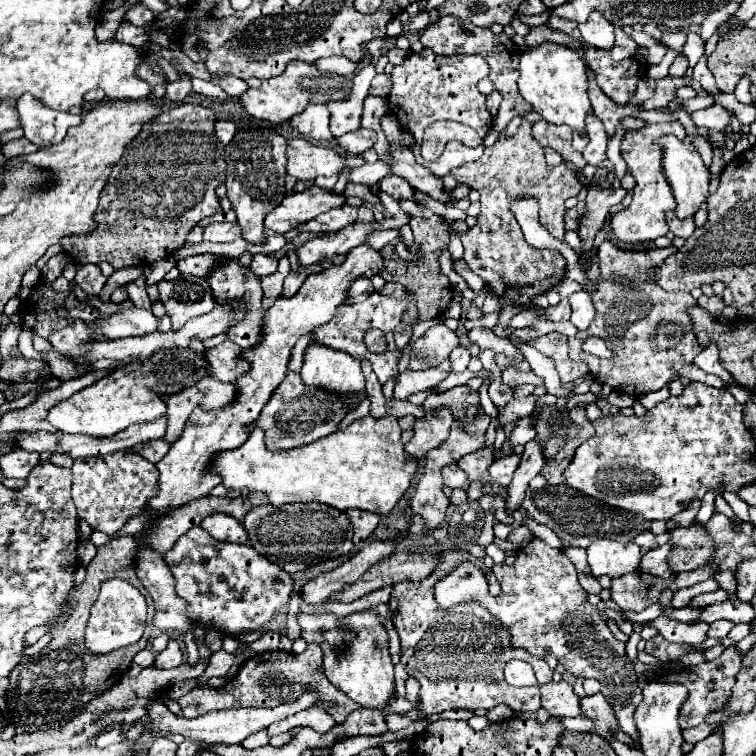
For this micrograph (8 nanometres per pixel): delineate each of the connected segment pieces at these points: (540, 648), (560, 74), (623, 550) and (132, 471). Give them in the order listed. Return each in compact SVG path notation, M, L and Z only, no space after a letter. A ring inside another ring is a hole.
M534 536L526 546L518 550L512 566L496 564L494 576L500 584L498 596L490 594L488 582L478 566L470 562L456 566L444 580L434 586L438 608L448 610L460 602L479 602L502 624L506 624L506 630L512 634L512 644L516 648L524 648L536 658L546 658L548 654L554 654L572 676L596 678L602 684L600 692L606 696L616 712L620 728L628 732L638 744L632 712L642 700L642 690L638 686L634 662L626 656L624 644L614 638L606 622L600 618L598 608L588 604L588 594L580 586L576 568L564 554L564 550L552 548Z
M542 44L538 48L526 48L520 60L518 88L522 98L542 114L550 124L566 124L580 136L586 136L586 116L592 114L588 98L588 66L582 62L576 50L560 44Z
M596 540L588 546L588 564L592 574L620 578L628 572L636 572L640 564L640 548L634 542L622 544L612 540Z
M130 450L112 452L106 456L76 458L72 474L72 500L76 504L78 516L86 520L92 530L104 534L116 534L132 516L142 512L148 496L156 492L156 466L148 464L148 460Z

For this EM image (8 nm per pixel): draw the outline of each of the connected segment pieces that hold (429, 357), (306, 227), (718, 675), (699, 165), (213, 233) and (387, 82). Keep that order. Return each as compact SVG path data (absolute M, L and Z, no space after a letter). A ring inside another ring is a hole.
M438 324L434 328L426 330L426 334L412 344L408 370L440 366L456 346L458 346L456 332L452 332L444 324Z
M344 206L336 212L328 212L324 216L316 216L300 226L296 226L300 232L338 232L348 224L354 224L356 220L356 208Z
M734 646L726 648L720 658L712 662L702 662L698 666L680 666L676 670L660 670L652 672L652 680L656 682L678 682L688 688L688 698L680 706L680 728L696 726L704 720L708 712L714 712L716 708L724 706L724 700L728 700L728 692L732 692L732 686L736 682L736 672L740 670L742 656Z
M664 136L664 140L660 140L660 146L664 148L664 172L668 176L668 182L672 184L674 196L676 196L676 216L680 216L680 220L694 216L696 210L706 202L708 198L708 184L710 184L710 170L706 168L706 164L702 162L700 154L696 152L696 148L692 144L680 142L676 140L676 136Z
M222 222L222 224L210 224L204 230L204 240L210 242L232 242L240 236L240 226L238 224L230 224L230 222Z
M382 72L382 74L376 74L376 78L374 78L372 86L370 86L370 94L386 98L390 94L390 88L392 88L392 78L390 78L390 74Z

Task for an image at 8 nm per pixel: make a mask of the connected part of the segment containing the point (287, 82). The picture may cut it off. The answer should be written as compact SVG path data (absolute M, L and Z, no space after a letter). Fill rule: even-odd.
M294 60L292 64L288 64L288 68L280 76L276 76L272 80L264 80L260 88L248 88L240 96L240 102L250 120L266 120L272 124L282 124L282 122L290 120L294 114L302 112L308 104L344 100L344 96L348 96L350 88L352 88L352 82L348 76L322 74L320 70L316 70L314 64Z

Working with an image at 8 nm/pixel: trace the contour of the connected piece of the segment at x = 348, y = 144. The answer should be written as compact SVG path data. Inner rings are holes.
M358 128L356 132L348 132L338 138L340 150L348 150L352 154L360 154L360 152L370 150L374 146L374 142L376 142L376 132L368 130L368 128Z

